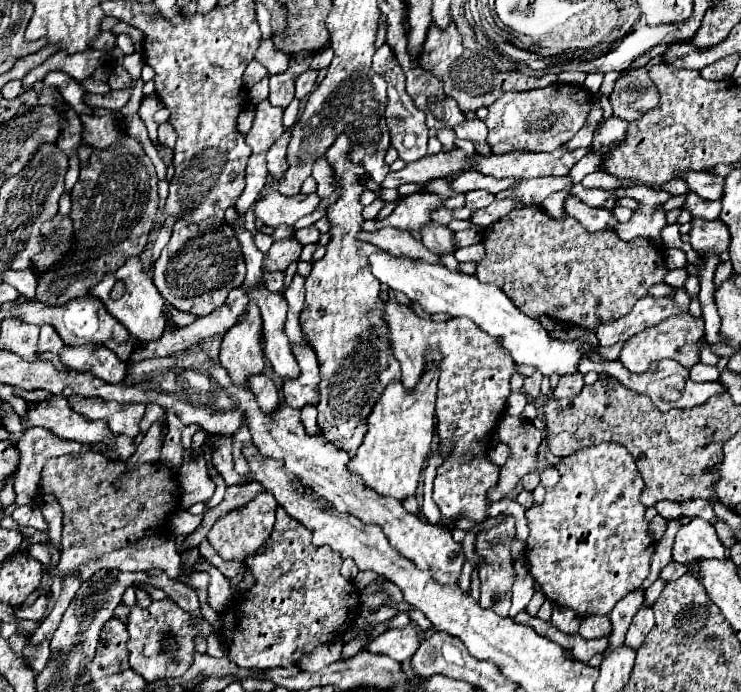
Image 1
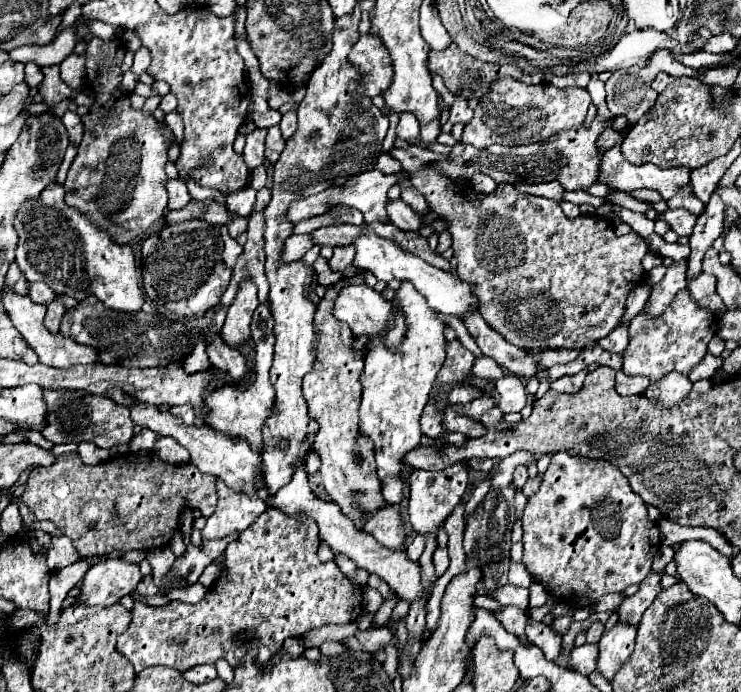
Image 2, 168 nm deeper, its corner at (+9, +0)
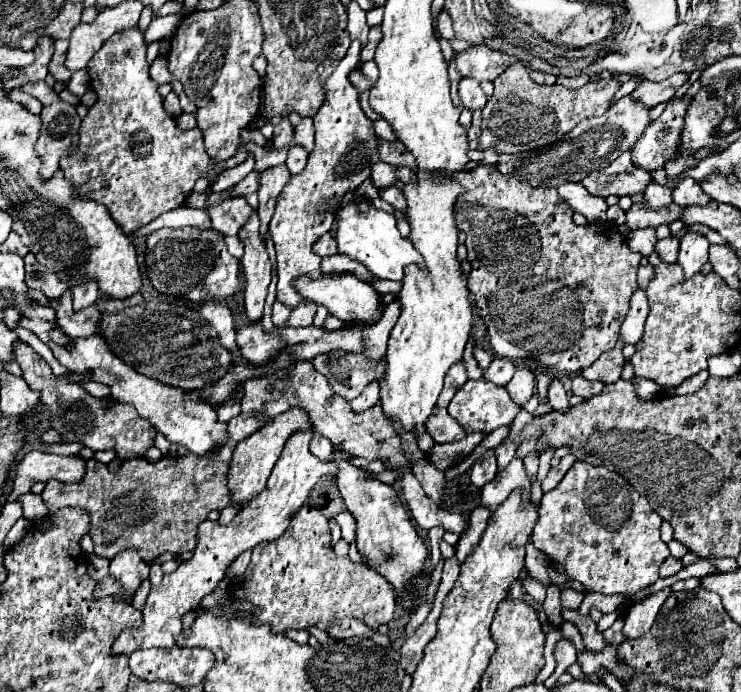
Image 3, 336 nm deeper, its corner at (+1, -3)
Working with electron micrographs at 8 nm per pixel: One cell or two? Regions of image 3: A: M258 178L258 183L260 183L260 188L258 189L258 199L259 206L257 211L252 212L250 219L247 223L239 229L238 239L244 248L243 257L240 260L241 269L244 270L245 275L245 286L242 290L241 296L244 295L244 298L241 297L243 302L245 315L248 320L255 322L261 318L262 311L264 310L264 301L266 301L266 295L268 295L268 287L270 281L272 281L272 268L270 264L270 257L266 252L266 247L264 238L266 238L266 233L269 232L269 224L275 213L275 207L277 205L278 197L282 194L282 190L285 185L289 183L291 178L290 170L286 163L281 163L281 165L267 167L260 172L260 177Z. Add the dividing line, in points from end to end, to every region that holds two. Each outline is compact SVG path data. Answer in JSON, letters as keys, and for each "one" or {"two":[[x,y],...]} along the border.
{"A":{"two":[[257,211],[260,224],[258,230],[263,239]]}}

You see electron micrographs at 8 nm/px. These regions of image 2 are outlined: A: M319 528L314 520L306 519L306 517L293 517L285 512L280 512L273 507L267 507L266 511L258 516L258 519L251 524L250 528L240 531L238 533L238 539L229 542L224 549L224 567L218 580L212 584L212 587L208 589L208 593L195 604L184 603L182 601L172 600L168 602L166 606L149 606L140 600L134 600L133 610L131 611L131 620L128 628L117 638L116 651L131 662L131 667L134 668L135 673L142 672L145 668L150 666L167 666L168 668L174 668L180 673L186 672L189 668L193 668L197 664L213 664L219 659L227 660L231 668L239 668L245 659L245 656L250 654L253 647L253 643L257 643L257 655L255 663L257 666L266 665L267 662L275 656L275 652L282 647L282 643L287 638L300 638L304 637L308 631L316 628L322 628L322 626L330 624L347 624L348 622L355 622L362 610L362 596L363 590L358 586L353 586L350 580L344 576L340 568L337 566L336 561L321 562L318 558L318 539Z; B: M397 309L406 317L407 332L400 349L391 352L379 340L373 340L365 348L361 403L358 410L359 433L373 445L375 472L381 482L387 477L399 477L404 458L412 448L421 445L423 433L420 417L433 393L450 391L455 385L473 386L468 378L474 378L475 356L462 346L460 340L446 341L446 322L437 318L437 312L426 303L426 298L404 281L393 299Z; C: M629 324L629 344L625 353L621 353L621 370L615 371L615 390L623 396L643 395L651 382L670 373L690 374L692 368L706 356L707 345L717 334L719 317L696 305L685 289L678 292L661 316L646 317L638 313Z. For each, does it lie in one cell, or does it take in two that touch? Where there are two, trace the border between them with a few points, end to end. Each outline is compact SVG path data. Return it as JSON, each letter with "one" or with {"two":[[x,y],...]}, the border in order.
{"A":"one","B":{"two":[[446,341],[444,343],[445,357],[434,378],[433,387],[435,389]]},"C":{"two":[[621,371],[630,375],[642,375],[650,383]]}}

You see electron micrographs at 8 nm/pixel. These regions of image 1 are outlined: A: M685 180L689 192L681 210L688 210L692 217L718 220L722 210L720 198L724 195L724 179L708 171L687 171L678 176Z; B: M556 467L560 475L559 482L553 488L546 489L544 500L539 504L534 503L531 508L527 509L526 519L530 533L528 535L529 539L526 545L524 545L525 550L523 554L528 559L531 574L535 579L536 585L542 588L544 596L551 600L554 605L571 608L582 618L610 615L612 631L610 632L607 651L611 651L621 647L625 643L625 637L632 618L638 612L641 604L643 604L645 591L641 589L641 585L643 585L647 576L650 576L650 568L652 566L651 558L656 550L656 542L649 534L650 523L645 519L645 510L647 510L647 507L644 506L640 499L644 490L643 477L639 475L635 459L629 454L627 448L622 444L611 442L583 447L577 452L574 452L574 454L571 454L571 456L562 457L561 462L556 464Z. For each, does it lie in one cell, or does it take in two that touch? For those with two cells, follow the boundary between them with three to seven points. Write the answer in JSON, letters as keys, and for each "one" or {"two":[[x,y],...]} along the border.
{"A":{"two":[[689,191],[693,191],[704,199],[719,200]]},"B":{"two":[[640,589],[637,588],[627,593],[610,610],[610,614]]}}

